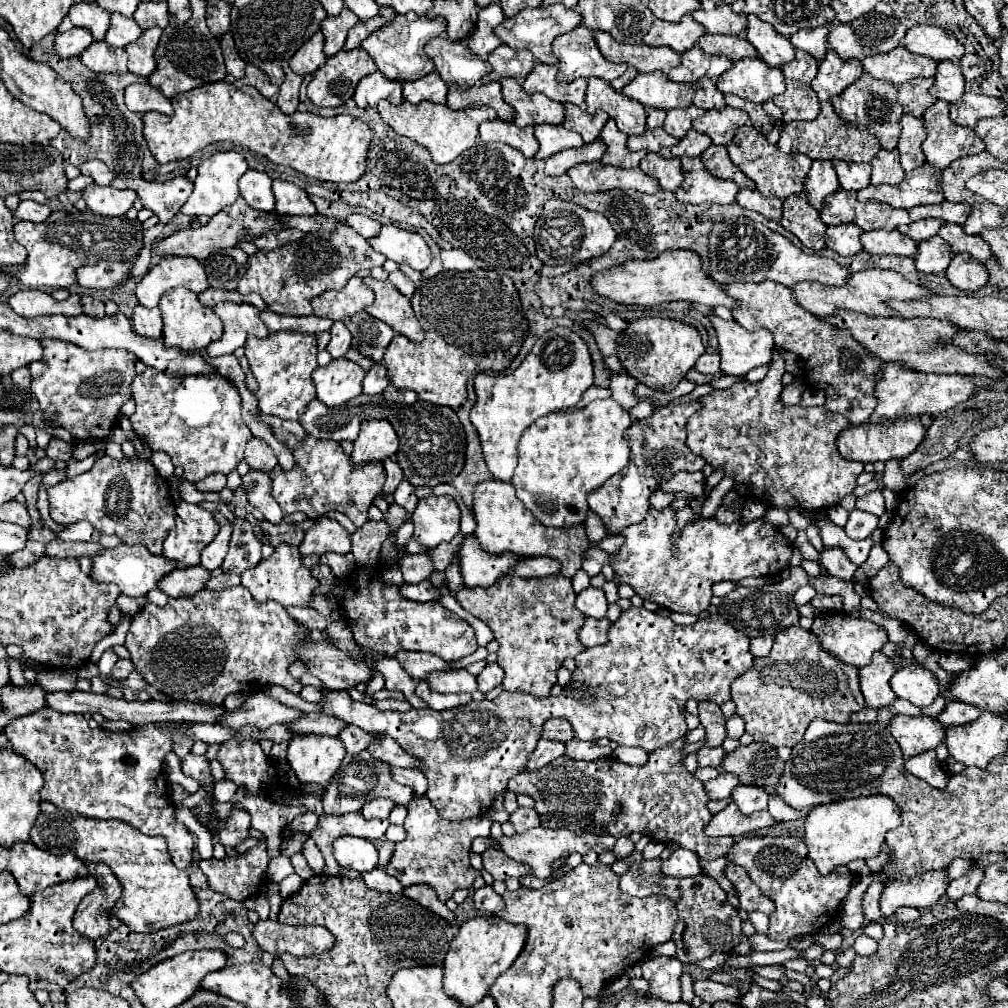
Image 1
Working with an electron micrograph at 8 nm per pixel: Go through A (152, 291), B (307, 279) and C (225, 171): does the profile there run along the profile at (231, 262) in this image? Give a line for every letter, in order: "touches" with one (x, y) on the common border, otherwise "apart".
A: touches (206, 276)
B: touches (244, 274)
C: apart

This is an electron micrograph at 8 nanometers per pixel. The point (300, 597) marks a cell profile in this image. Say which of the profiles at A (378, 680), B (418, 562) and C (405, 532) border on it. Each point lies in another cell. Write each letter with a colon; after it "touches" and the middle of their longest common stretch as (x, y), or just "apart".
A: apart
B: apart
C: apart

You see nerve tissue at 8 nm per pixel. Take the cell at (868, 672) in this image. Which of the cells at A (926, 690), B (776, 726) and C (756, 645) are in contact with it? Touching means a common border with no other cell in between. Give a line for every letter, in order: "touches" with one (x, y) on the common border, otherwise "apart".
A: touches (890, 684)
B: touches (860, 688)
C: apart

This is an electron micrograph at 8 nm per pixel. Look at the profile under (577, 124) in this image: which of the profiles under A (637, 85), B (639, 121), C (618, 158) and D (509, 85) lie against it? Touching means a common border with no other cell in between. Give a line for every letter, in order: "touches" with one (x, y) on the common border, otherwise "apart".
A: apart
B: touches (596, 112)
C: touches (603, 126)
D: touches (564, 114)

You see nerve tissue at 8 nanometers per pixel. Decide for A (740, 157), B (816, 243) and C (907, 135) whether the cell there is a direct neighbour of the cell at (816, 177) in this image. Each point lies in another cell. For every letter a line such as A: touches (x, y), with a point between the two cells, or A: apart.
A: touches (806, 174)
B: touches (809, 201)
C: apart

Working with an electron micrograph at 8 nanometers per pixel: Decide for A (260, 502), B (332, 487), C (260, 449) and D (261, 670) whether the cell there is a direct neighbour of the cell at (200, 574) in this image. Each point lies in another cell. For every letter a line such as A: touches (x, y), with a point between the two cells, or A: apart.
A: apart
B: apart
C: apart
D: touches (188, 597)

